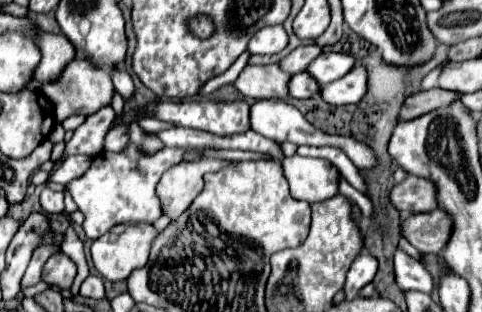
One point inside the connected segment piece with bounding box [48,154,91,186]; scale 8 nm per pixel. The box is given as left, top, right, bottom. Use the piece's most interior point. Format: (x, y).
(72, 167)

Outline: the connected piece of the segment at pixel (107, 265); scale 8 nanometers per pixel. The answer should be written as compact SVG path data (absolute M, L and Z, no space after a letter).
M123 222L121 226L113 226L113 230L109 230L109 234L103 234L91 246L91 256L93 256L95 268L99 270L99 274L105 280L111 280L111 282L129 278L129 274L133 270L145 266L151 244L157 238L157 234L159 234L159 230L151 222Z

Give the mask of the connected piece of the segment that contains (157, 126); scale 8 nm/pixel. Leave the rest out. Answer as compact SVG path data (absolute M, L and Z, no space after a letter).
M145 118L138 122L138 124L143 128L146 132L155 133L159 130L165 130L167 128L173 128L173 124L169 124L156 118Z

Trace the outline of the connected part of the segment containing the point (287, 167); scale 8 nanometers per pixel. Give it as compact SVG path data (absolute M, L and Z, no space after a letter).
M291 156L281 160L281 168L291 196L297 200L315 204L333 198L339 192L339 170L327 160Z

